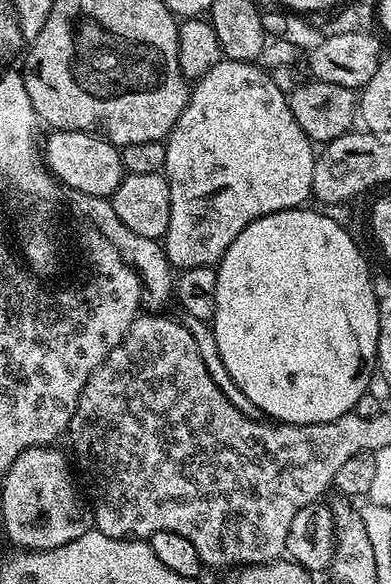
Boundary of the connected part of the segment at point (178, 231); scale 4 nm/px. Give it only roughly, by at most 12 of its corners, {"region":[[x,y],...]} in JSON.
{"region":[[254,62],[193,83],[166,144],[179,271],[311,201],[315,147]]}

